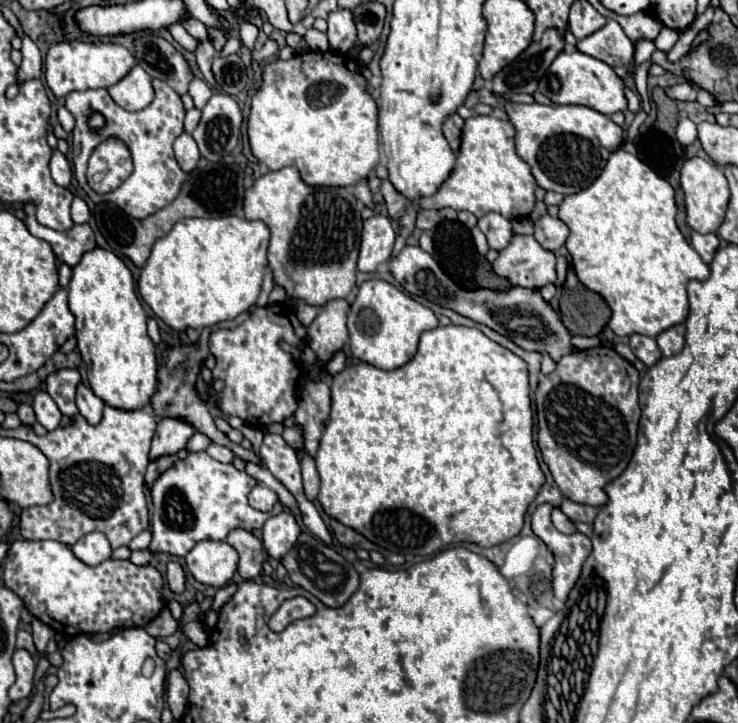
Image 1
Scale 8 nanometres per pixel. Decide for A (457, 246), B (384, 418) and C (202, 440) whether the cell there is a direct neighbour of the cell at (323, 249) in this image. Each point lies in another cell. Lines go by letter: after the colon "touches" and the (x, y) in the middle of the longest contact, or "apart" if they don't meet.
A: apart
B: apart
C: apart

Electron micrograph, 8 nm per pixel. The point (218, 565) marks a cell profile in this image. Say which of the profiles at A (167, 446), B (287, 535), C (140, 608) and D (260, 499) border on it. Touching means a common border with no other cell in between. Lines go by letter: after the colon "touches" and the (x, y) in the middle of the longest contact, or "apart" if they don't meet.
A: apart
B: apart
C: apart
D: apart

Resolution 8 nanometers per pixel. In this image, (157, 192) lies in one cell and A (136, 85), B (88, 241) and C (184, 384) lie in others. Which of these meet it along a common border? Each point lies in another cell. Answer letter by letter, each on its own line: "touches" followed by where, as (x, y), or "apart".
A: touches (129, 110)
B: apart
C: apart

